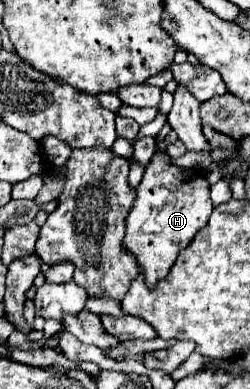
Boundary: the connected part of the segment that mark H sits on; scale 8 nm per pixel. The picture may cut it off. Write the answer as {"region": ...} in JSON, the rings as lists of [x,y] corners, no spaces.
{"region":[[[156,151],[152,163],[144,169],[144,177],[136,189],[138,197],[126,219],[124,247],[138,257],[140,271],[146,275],[148,287],[168,275],[178,253],[188,247],[192,237],[208,223],[214,209],[210,199],[210,183],[204,171],[184,169],[170,161],[170,155]]]}

